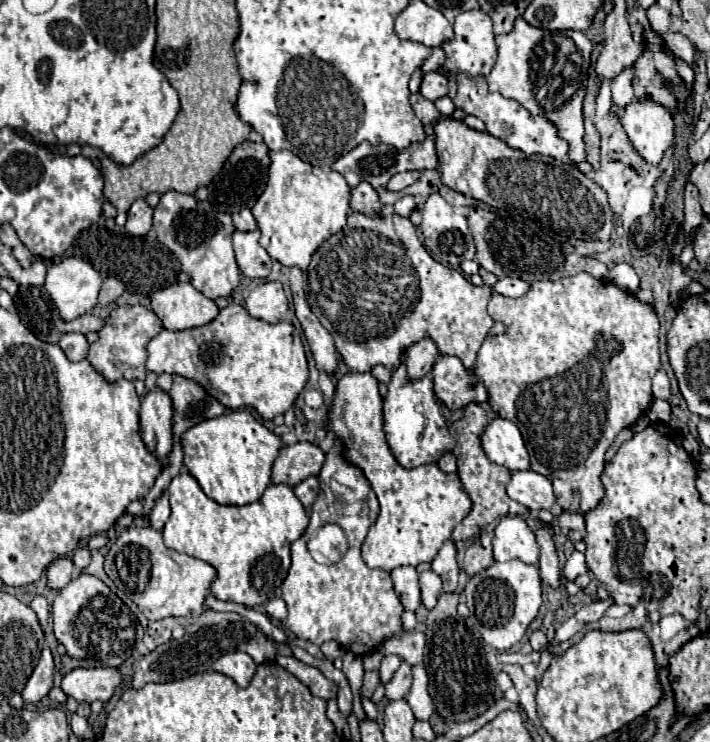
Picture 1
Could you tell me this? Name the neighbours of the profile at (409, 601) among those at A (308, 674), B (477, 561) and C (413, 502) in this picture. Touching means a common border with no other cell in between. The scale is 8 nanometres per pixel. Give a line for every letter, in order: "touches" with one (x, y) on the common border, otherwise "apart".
A: apart
B: apart
C: touches (404, 565)

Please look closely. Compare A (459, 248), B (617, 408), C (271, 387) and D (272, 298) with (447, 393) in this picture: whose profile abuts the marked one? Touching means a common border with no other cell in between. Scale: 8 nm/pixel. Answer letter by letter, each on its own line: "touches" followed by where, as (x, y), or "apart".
A: apart
B: touches (481, 381)
C: apart
D: apart

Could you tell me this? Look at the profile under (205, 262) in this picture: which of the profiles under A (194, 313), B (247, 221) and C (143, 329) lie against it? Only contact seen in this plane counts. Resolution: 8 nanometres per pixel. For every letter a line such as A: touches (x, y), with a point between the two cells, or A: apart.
A: touches (201, 292)
B: touches (233, 223)
C: apart

